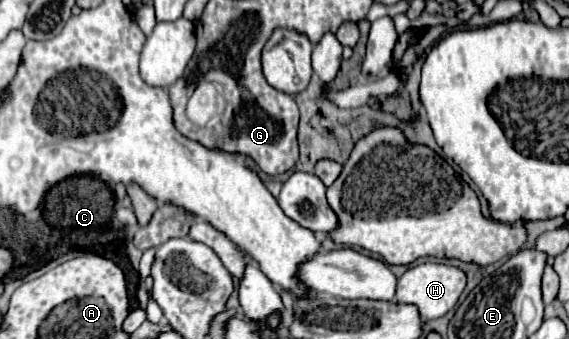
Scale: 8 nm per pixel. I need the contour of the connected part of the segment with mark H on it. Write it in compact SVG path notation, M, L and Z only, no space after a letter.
M420 263L420 265L408 269L398 279L394 301L416 305L418 313L420 313L420 319L430 321L430 319L444 317L456 305L464 287L466 287L466 275L460 269L450 267L450 265L440 265L440 263Z

